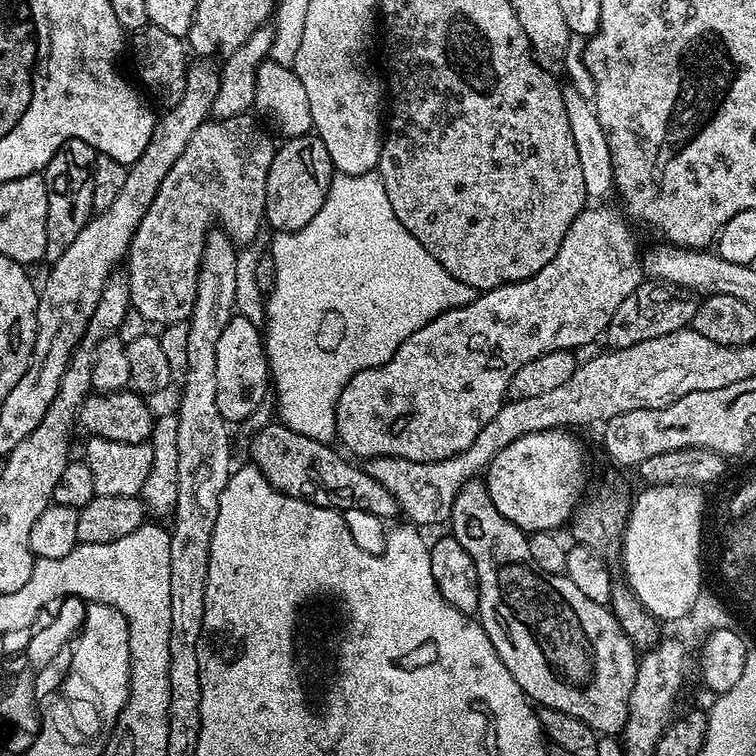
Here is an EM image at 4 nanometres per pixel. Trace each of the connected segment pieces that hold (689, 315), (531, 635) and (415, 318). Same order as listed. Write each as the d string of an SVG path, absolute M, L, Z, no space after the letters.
M649 279L641 283L640 287L630 294L630 298L626 298L626 302L622 302L615 311L614 318L608 323L604 340L609 343L607 345L611 349L615 350L646 342L647 339L660 338L680 329L687 329L696 313L696 306L697 301L675 284Z
M483 479L468 481L450 517L451 535L474 558L480 583L478 619L498 658L524 695L537 705L574 714L597 734L623 733L638 652L607 607L586 598L566 575L540 569L528 549L529 537L498 514Z
M333 175L322 210L297 232L276 232L270 255L274 258L276 277L272 291L267 293L268 305L258 286L259 243L239 249L234 274L235 315L254 322L262 329L264 353L268 356L268 371L280 407L279 419L290 430L306 434L306 438L323 444L335 441L336 403L350 378L367 368L380 368L422 326L443 312L466 306L475 300L477 289L458 282L439 262L398 222L390 198L386 198L379 175Z

